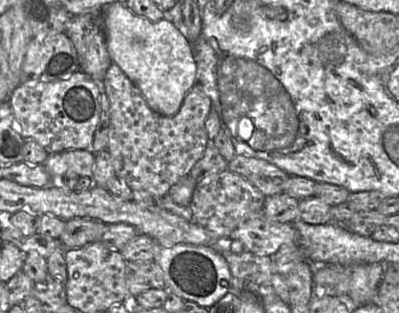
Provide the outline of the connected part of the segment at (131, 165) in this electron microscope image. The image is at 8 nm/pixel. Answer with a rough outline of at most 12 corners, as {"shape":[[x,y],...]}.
{"shape":[[116,63],[107,150],[132,190],[159,197],[209,143],[197,82],[179,111],[150,108]]}

